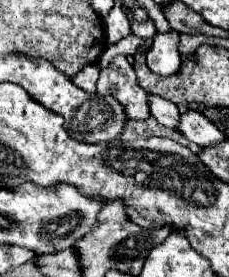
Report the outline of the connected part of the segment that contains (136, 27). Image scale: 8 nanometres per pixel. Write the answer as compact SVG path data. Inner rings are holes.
M129 19L129 23L131 23L131 29L133 29L133 35L137 35L137 37L149 39L149 37L153 37L153 35L155 35L155 25L153 25L153 21L151 21L151 19L149 19L149 21L145 21L145 23L137 23L137 21Z

